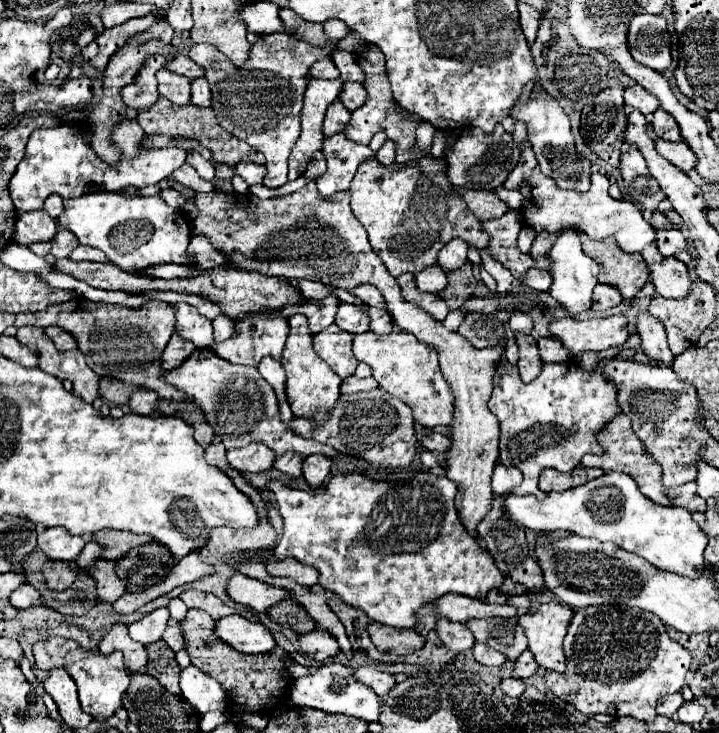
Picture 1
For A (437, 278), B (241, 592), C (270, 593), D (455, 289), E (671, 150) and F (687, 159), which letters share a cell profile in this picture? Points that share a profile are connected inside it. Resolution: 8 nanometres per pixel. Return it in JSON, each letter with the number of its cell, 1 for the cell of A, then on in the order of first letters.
{"A":1,"B":2,"C":2,"D":3,"E":4,"F":4}

